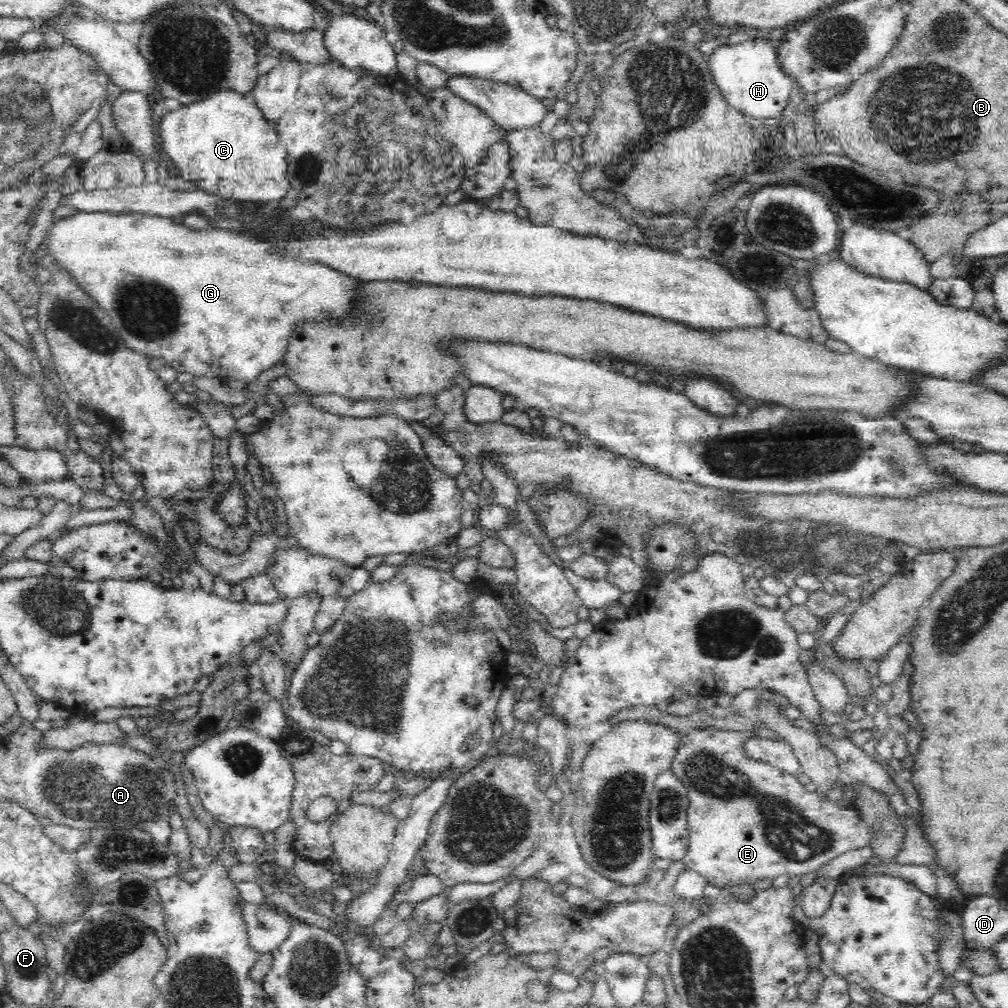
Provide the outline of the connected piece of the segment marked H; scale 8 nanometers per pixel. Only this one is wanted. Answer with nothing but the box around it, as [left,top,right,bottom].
[708,38,793,120]

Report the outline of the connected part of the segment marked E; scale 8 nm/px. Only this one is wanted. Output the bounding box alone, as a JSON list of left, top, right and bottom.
[671,729,870,887]

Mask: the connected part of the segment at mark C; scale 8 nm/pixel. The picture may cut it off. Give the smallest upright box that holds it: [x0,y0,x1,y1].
[159,89,292,205]

